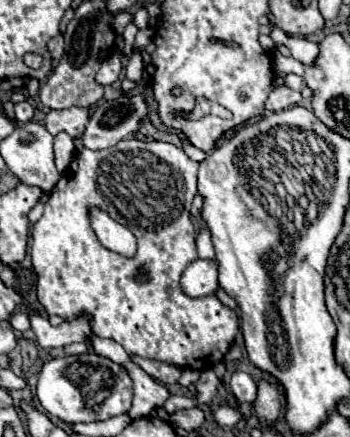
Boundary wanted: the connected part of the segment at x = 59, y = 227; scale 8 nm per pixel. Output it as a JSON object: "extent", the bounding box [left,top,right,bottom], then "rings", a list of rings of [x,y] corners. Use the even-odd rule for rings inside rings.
{"extent":[32,138,240,370],"rings":[[[74,138],[74,146],[76,146],[76,154],[74,154],[72,164],[60,176],[58,184],[50,192],[50,200],[44,206],[42,218],[32,228],[32,264],[34,264],[34,270],[38,274],[38,300],[40,300],[40,304],[46,308],[46,312],[50,316],[56,314],[56,316],[60,316],[64,320],[70,320],[70,318],[78,316],[80,312],[92,314],[92,332],[96,336],[116,340],[128,354],[138,354],[142,358],[158,360],[158,362],[172,364],[172,366],[186,368],[186,370],[206,370],[206,368],[212,368],[216,364],[216,360],[222,362],[226,350],[232,346],[232,342],[234,342],[234,338],[236,338],[236,334],[240,330],[238,328],[238,316],[236,316],[236,312],[230,310],[230,308],[226,308],[224,304],[220,304],[220,300],[214,294],[206,296],[206,298],[190,298],[180,288],[180,274],[184,272],[184,268],[194,258],[198,258],[196,256],[196,244],[194,244],[194,224],[190,220],[190,206],[192,206],[194,196],[196,196],[196,172],[198,172],[200,164],[194,162],[192,158],[188,158],[182,148],[178,148],[174,144],[168,144],[168,142],[142,142],[142,140],[136,140],[136,138],[126,138],[126,140],[120,140],[114,148],[90,150],[90,148],[82,146],[80,138]],[[92,208],[98,208],[98,210],[106,212],[110,218],[114,218],[116,222],[120,222],[122,226],[126,226],[136,236],[138,250],[136,250],[136,254],[132,258],[118,256],[116,252],[104,248],[98,242],[92,226],[90,226],[90,216],[88,216]]]}

